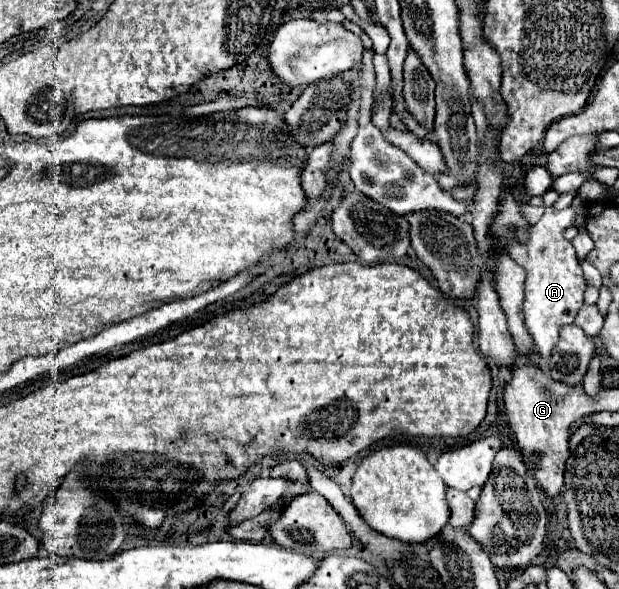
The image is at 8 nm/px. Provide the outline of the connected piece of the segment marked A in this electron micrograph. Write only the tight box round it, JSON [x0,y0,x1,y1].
[507,196,587,362]

